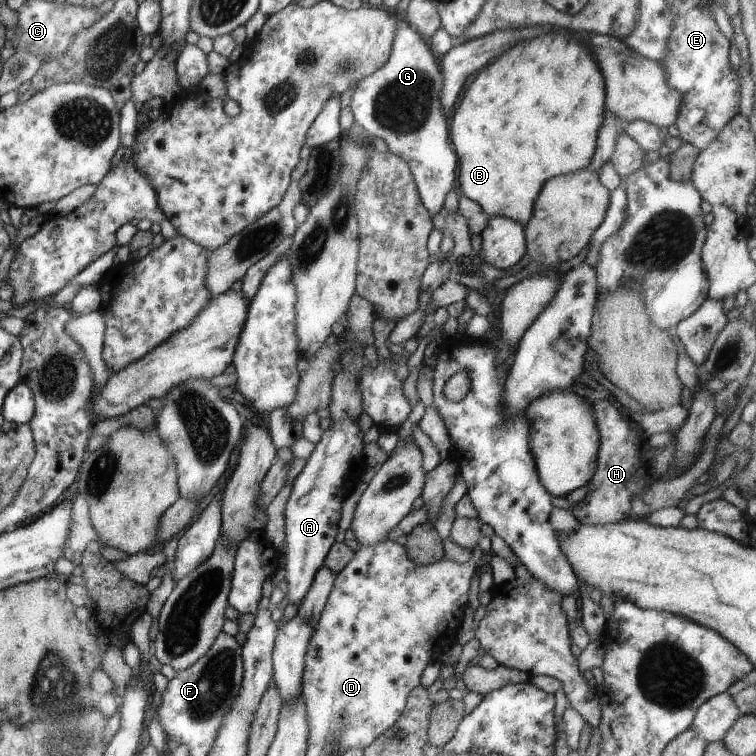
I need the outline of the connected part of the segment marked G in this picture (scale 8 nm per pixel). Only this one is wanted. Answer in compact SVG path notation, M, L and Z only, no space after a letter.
M399 20L396 23L389 59L375 72L354 83L351 103L348 106L355 125L370 138L381 138L387 145L388 152L399 156L399 159L407 164L422 208L431 218L443 211L445 195L456 184L458 171L456 155L451 144L447 144L445 111L440 108L438 102L441 79L438 59L428 48L427 40L421 39L405 21Z

